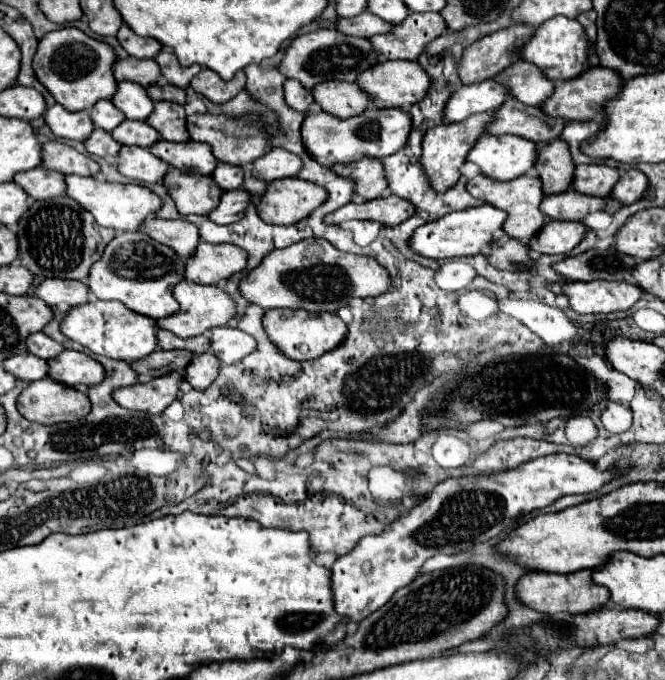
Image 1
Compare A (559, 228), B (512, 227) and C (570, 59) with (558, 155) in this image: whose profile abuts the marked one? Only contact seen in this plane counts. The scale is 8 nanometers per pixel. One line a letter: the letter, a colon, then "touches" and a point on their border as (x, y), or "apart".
A: apart
B: touches (541, 182)
C: apart

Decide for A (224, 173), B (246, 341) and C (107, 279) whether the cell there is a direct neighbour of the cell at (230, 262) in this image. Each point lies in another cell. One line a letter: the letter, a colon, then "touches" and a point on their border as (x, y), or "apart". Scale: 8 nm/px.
A: apart
B: apart
C: touches (185, 268)

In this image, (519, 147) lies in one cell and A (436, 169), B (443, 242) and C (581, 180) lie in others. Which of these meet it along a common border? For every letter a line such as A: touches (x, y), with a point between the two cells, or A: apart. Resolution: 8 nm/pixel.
A: touches (474, 145)
B: apart
C: apart

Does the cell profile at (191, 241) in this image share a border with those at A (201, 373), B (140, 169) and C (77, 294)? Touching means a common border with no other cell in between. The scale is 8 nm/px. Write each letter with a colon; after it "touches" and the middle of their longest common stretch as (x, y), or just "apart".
A: apart
B: apart
C: apart

